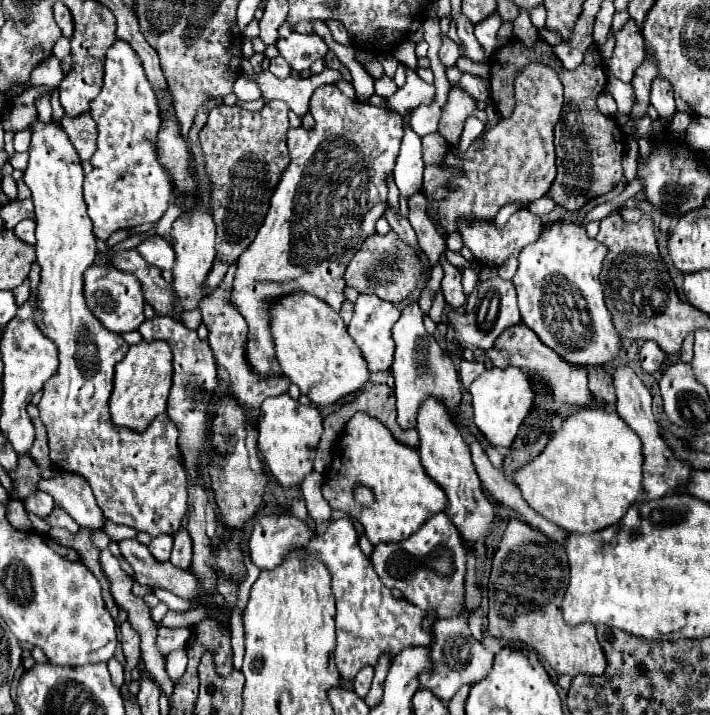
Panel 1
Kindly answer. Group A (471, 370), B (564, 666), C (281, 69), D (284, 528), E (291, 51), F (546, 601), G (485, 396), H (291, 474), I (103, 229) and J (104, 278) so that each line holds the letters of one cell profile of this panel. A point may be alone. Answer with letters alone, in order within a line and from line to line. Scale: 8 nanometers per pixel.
A
B F
C
D
E
G
H
I
J

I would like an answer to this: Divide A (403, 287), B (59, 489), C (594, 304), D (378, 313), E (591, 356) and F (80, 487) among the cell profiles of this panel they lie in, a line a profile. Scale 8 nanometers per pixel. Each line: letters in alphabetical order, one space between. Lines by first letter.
A
B F
C E
D

